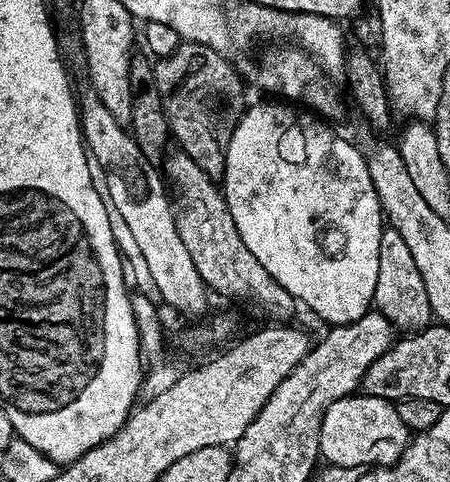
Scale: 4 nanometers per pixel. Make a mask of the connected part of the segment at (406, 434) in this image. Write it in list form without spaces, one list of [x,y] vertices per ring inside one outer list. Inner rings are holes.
[[[356,392],[329,404],[323,411],[319,428],[319,452],[322,461],[332,466],[394,466],[412,437],[412,431],[401,424],[401,416],[397,416],[397,408],[390,398]]]

